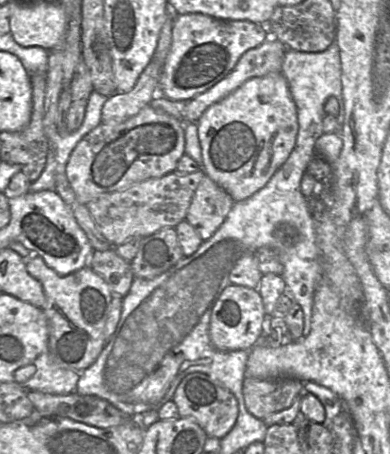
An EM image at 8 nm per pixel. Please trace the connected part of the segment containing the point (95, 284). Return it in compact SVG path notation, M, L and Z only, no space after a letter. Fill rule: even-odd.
M31 255L25 264L27 272L43 287L45 303L42 310L49 330L50 357L65 369L82 372L95 362L105 347L104 327L112 300L108 285L89 266L60 275L38 255Z

